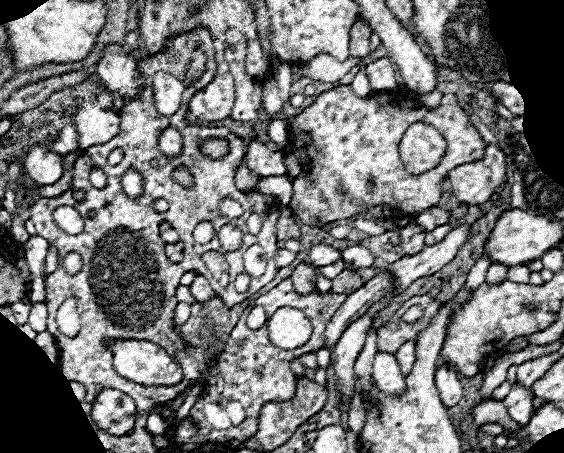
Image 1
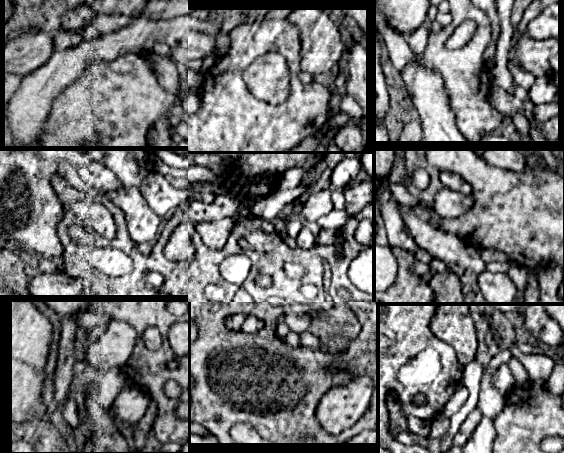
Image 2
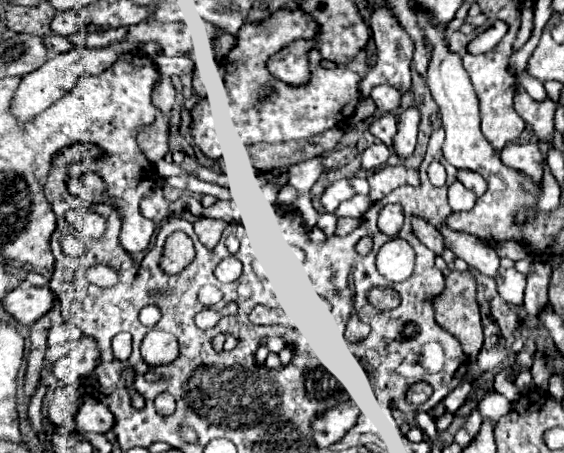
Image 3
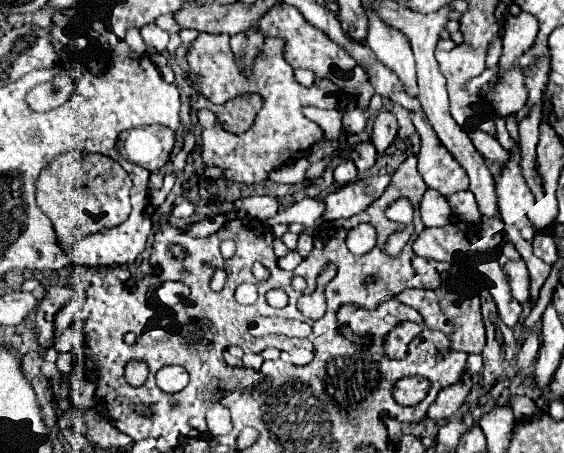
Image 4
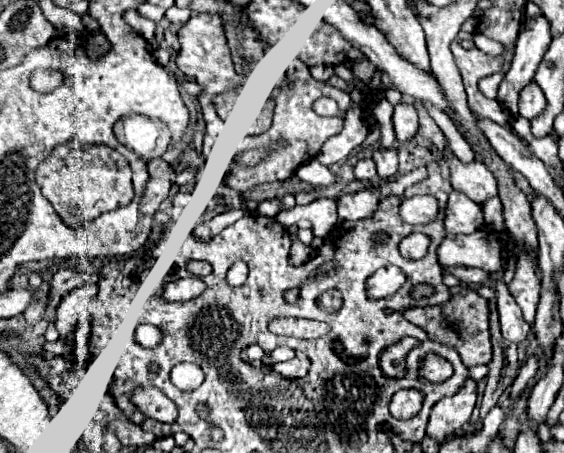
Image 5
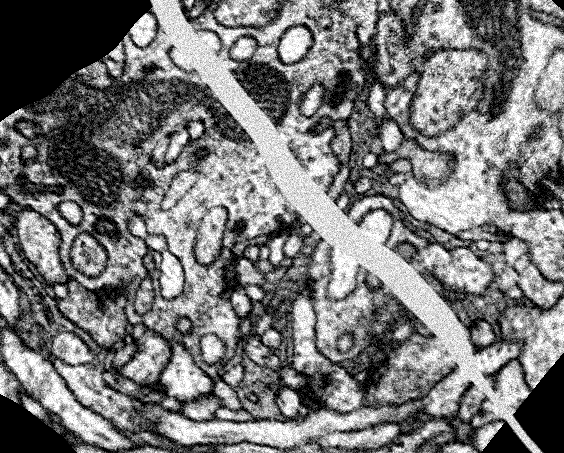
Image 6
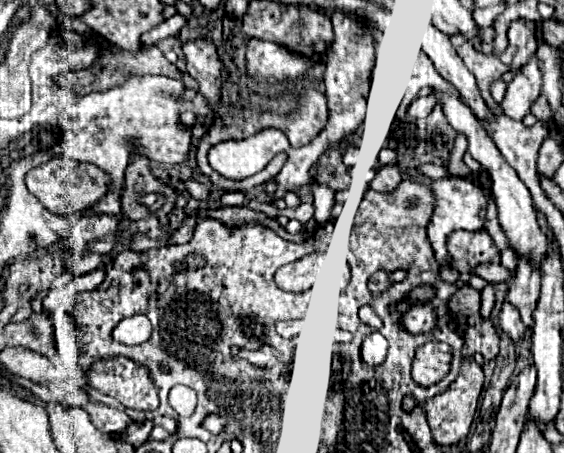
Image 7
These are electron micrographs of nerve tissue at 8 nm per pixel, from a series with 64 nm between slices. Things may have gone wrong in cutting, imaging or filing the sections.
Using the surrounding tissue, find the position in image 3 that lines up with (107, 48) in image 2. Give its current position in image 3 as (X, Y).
(96, 57)

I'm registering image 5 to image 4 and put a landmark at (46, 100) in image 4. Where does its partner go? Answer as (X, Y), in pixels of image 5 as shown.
(41, 83)

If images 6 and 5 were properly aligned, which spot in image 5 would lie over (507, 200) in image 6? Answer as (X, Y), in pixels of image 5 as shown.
(112, 58)

